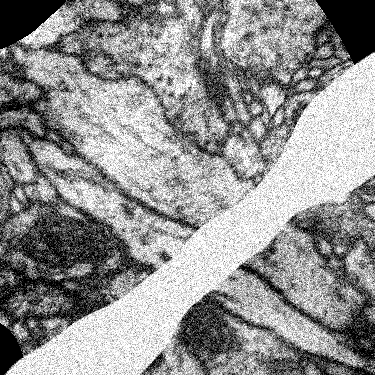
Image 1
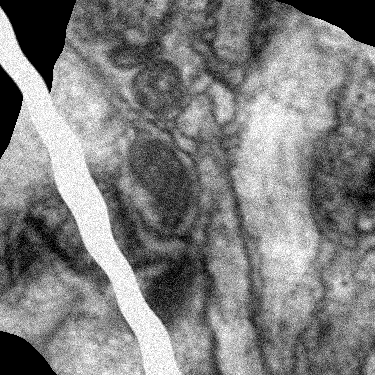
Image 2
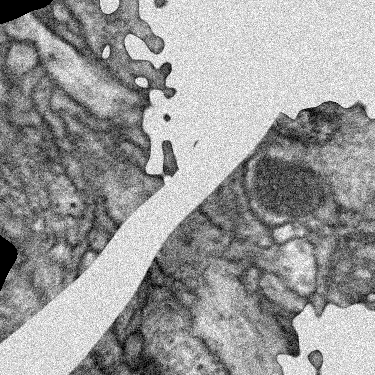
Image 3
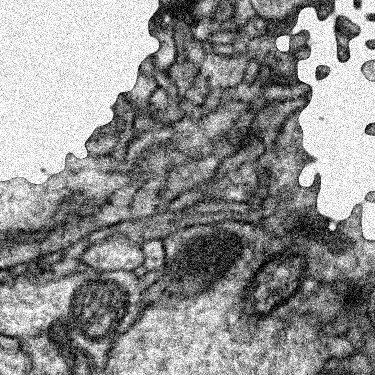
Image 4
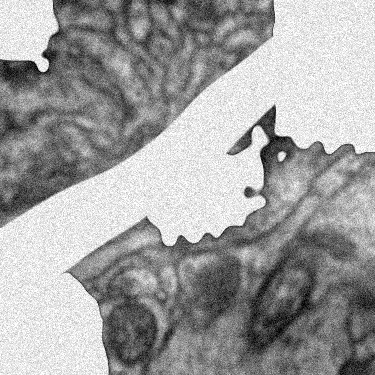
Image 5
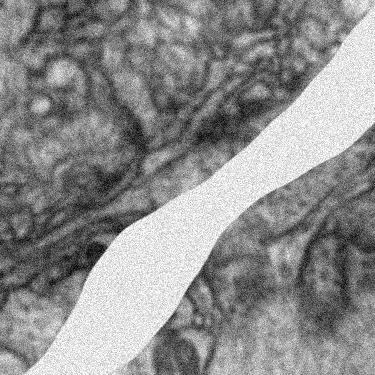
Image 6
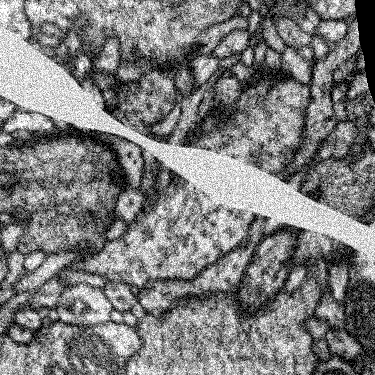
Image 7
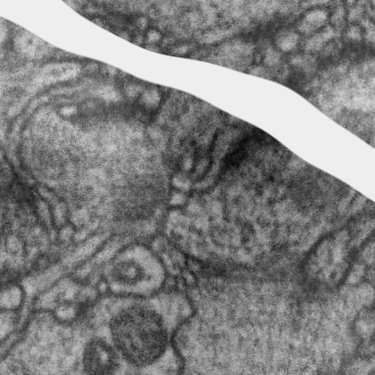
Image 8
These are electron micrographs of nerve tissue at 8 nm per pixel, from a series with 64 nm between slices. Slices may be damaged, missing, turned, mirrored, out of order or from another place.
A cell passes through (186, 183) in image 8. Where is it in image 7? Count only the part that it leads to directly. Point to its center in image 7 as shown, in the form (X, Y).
(129, 205)

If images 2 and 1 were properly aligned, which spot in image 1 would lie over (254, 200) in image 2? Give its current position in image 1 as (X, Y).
(153, 188)

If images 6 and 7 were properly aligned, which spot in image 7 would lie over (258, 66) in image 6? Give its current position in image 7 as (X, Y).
(230, 59)

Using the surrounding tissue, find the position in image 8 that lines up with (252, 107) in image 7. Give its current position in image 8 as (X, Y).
(333, 86)

